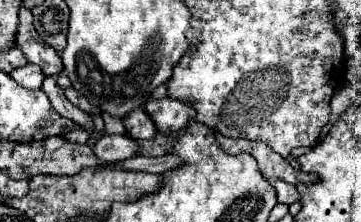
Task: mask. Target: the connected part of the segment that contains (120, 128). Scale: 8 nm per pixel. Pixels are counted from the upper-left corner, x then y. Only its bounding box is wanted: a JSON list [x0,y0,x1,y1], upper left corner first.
[102,113,126,135]

